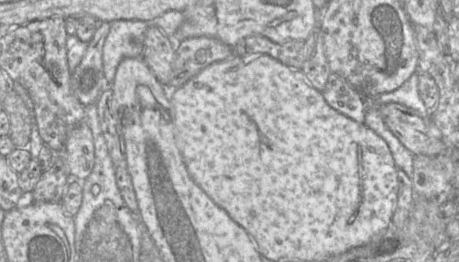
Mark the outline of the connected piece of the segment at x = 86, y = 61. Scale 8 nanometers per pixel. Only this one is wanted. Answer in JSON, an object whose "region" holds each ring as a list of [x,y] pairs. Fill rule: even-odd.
{"region":[[[100,22],[87,50],[71,74],[71,88],[83,106],[95,103],[107,87],[103,70],[103,46],[110,31],[109,22]]]}

